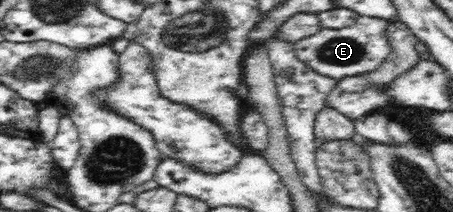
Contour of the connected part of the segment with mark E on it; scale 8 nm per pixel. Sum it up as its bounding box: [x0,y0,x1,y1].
[293,16,391,81]

